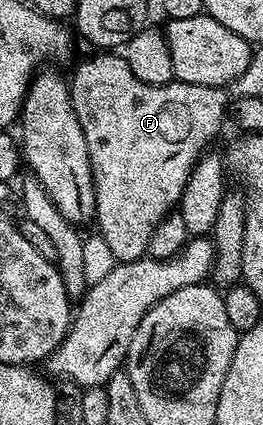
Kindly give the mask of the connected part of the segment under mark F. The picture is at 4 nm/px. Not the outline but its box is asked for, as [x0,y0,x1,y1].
[70,52,230,263]

